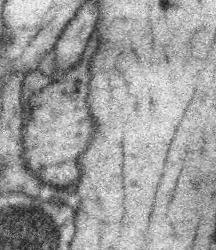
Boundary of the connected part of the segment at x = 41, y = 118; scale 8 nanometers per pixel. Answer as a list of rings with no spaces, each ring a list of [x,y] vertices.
[[[78,60],[74,67],[68,69],[64,77],[55,80],[36,91],[28,99],[28,121],[24,120],[20,141],[24,165],[44,183],[52,186],[75,185],[78,182],[78,154],[86,150],[92,140],[95,124],[91,118],[86,96],[88,96],[90,69],[88,60]]]

